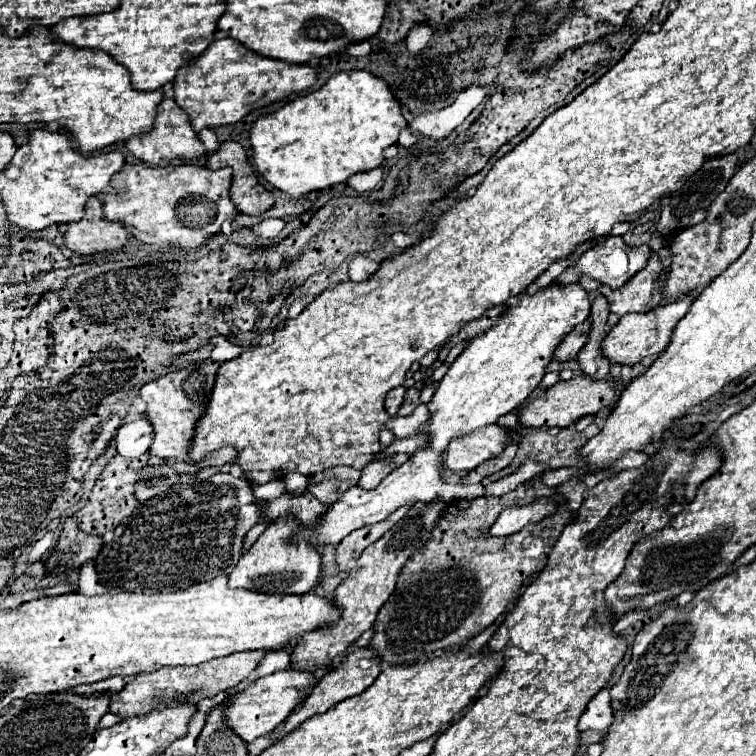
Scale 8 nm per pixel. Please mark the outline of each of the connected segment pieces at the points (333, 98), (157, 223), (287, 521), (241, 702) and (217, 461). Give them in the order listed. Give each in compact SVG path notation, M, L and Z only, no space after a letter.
M350 70L332 74L326 84L314 92L298 96L284 104L284 108L274 114L258 116L250 128L250 146L252 160L262 178L266 178L274 188L300 198L312 190L328 190L334 184L346 184L348 176L356 172L364 172L370 168L378 168L384 160L384 148L398 142L398 134L406 128L406 120L402 116L400 104L394 100L388 84L366 72L366 70Z
M124 164L124 168L112 176L110 186L114 192L102 192L104 218L120 222L134 238L146 244L182 246L194 248L220 232L224 220L234 220L236 206L230 202L230 168L210 170L196 164L178 166L146 166Z
M282 516L268 524L248 552L242 552L238 564L228 576L228 586L244 588L266 594L302 594L316 586L320 580L320 554L310 544L286 544L294 534L294 516Z
M286 668L280 672L274 672L270 676L258 678L252 686L248 686L244 692L236 694L234 700L228 706L228 726L238 732L238 736L244 742L252 742L258 736L266 736L274 732L276 726L280 726L286 716L310 694L310 690L316 686L320 678L320 672L306 672L306 670L294 670Z
M222 448L214 452L214 456L206 456L206 466L222 466L226 462L232 462L234 456L236 456L234 448Z

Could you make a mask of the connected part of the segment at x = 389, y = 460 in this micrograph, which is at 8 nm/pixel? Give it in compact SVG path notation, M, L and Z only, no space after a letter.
M394 454L394 456L384 456L384 458L376 458L370 464L366 464L362 468L362 476L358 486L364 490L372 490L380 484L380 480L390 474L394 468L398 468L400 464L404 464L408 460L406 454Z

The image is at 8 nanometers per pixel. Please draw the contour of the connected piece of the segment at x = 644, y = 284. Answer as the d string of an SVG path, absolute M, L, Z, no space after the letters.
M656 230L652 232L650 248L650 264L646 264L646 268L642 268L630 282L616 290L606 286L600 288L600 292L608 298L610 312L614 312L616 316L624 316L630 312L646 312L662 302L660 274L670 266L670 250L662 244L662 236Z

